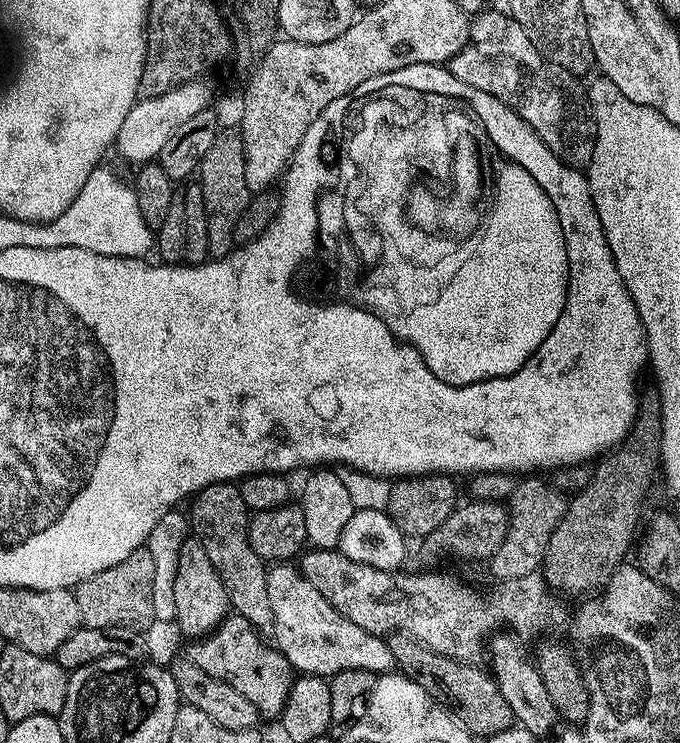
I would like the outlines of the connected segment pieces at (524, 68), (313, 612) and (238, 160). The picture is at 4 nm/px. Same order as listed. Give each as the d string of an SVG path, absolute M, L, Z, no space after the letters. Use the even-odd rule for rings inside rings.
M484 10L473 15L468 25L468 41L446 65L452 71L451 79L464 88L478 86L478 90L486 90L486 94L494 94L498 102L506 102L521 118L554 150L559 160L565 160L574 168L583 169L592 160L594 142L596 141L596 119L592 117L592 109L588 107L585 85L571 72L562 70L562 66L554 66L536 49L536 43L528 37L528 32L507 12Z
M282 562L269 569L267 597L272 616L273 643L295 671L330 678L342 670L362 669L383 674L393 667L393 655L387 641L362 630L342 615L295 565Z
M224 134L217 135L216 145L206 152L200 163L198 183L206 208L208 255L212 258L227 256L234 244L234 228L250 200L249 195L252 194L245 180L243 145L238 142L232 144L231 138Z

